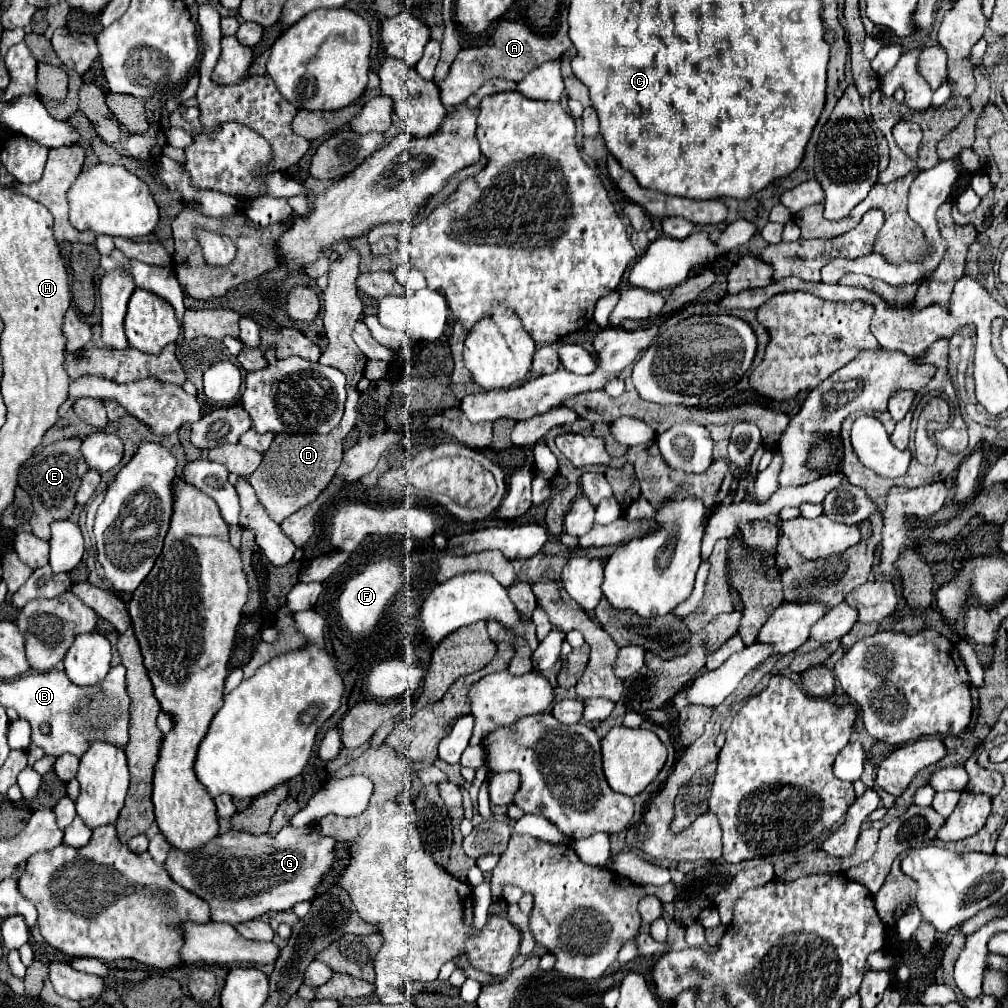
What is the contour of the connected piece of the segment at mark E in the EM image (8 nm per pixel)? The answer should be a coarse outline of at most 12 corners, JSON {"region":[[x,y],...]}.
{"region":[[82,438],[40,448],[20,466],[32,532],[50,540],[52,522],[74,512],[88,464]]}

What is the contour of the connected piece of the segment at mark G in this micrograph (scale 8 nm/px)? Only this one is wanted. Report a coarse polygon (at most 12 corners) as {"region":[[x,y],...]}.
{"region":[[316,824],[170,848],[212,922],[312,900],[336,840]]}

